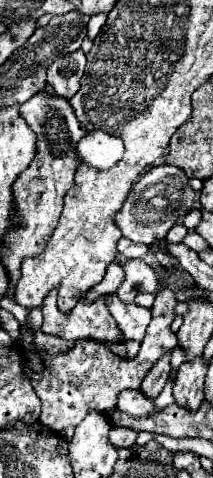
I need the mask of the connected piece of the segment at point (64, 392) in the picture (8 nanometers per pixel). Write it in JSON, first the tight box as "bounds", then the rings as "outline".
{"bounds":[20,289,176,431],"outline":[[[164,289],[156,295],[152,307],[152,321],[148,325],[148,333],[140,345],[140,353],[136,359],[120,359],[112,351],[108,351],[102,343],[94,339],[78,339],[76,347],[62,355],[50,355],[44,349],[38,349],[32,331],[22,327],[20,337],[20,351],[22,351],[22,365],[24,373],[32,381],[36,395],[42,401],[40,423],[50,427],[52,431],[62,431],[70,425],[78,425],[88,413],[98,411],[112,411],[116,407],[116,397],[124,389],[138,389],[142,379],[146,377],[148,369],[164,357],[164,353],[172,353],[176,347],[176,335],[170,331],[170,323],[174,319],[174,305],[172,291]]]}

